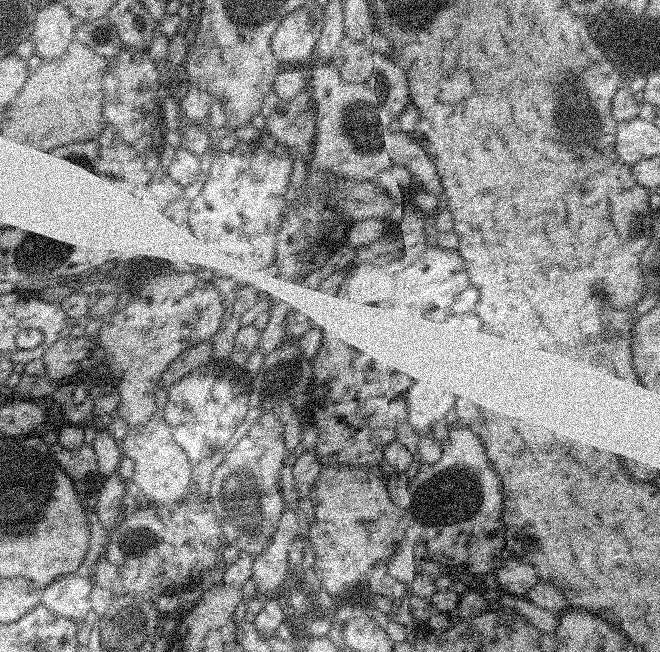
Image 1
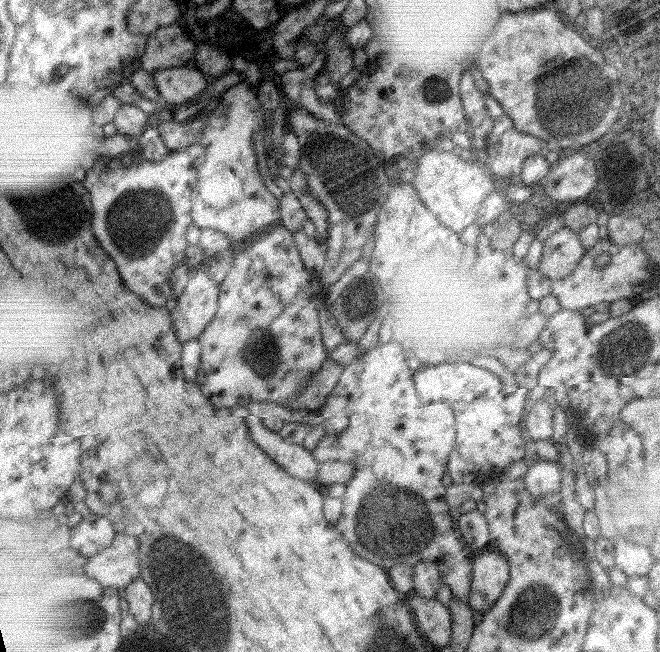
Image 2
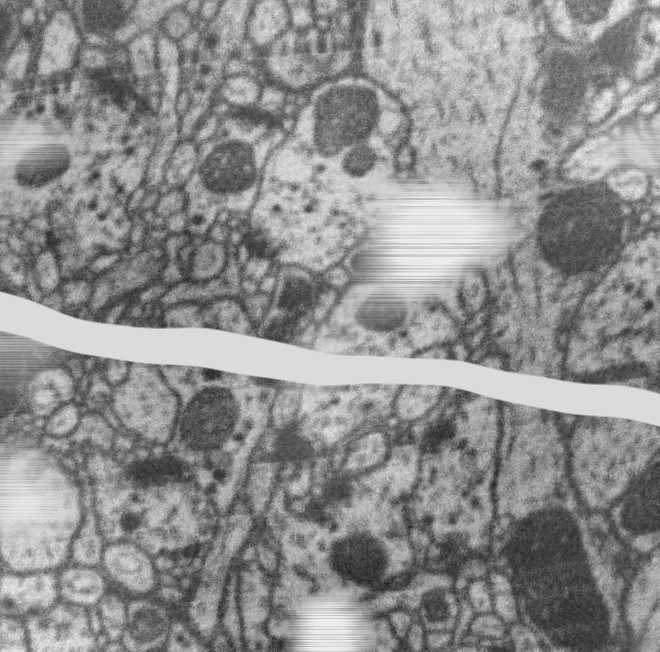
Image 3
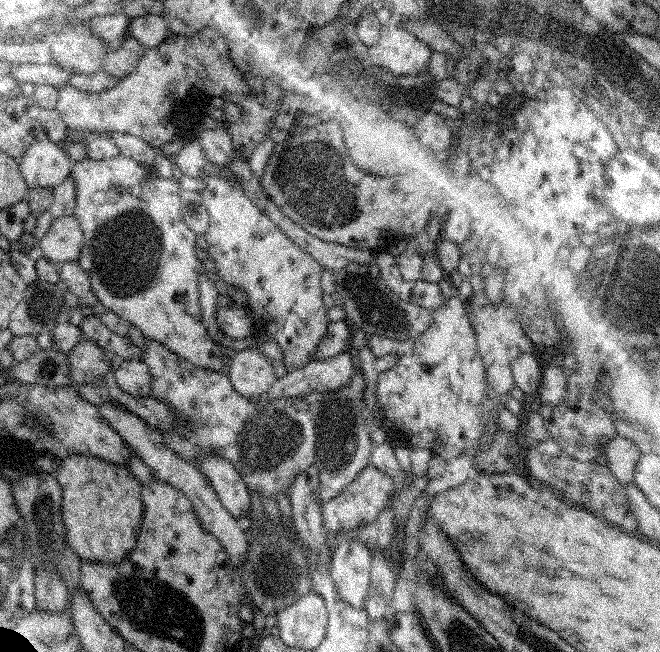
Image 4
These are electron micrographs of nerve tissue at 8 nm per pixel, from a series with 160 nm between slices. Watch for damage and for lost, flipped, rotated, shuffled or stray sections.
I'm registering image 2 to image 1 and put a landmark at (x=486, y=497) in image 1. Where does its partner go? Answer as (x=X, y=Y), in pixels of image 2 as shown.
(x=102, y=230)

